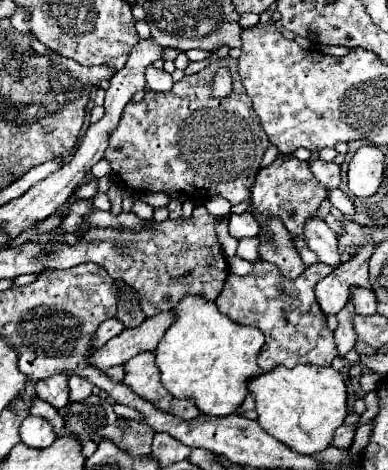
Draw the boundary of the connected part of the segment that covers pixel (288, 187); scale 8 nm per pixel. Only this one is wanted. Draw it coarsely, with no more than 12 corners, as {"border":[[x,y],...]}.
{"border":[[290,154],[256,174],[252,206],[292,236],[326,190]]}

